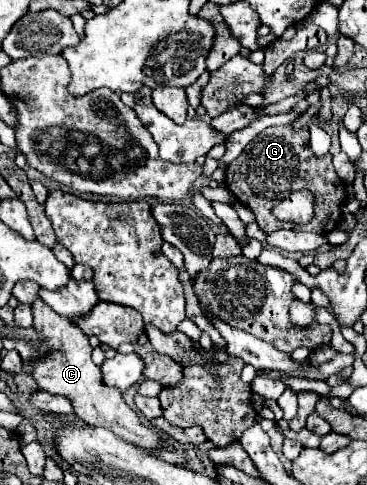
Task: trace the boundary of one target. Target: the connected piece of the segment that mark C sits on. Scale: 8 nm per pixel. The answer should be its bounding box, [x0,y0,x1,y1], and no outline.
[31,299,163,451]

